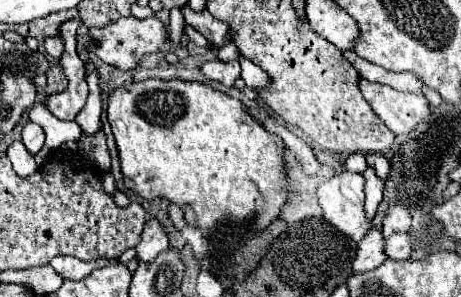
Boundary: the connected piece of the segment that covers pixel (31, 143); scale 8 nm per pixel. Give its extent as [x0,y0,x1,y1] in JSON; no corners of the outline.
[23,121,45,155]

